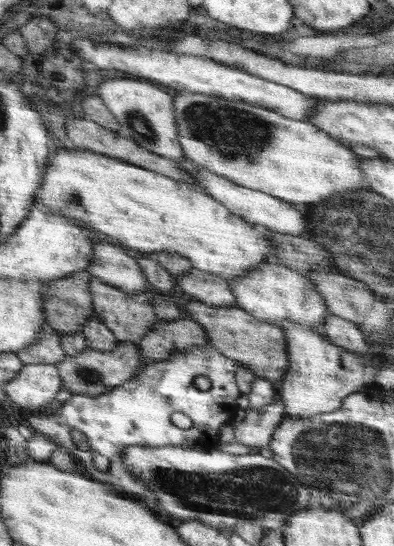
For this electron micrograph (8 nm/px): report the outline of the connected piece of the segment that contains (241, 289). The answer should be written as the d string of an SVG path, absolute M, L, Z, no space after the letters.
M265 263L257 271L251 271L251 273L247 271L245 277L235 277L228 281L231 292L237 298L238 307L251 313L253 317L271 324L287 319L293 323L301 323L307 329L320 331L325 319L332 315L327 310L325 298L315 290L315 282L311 282L309 277L287 266Z

